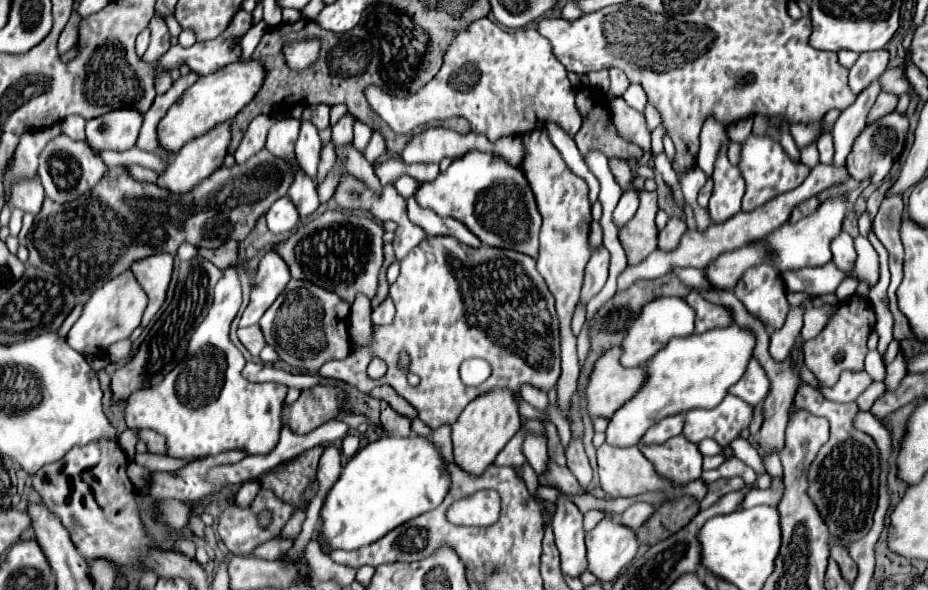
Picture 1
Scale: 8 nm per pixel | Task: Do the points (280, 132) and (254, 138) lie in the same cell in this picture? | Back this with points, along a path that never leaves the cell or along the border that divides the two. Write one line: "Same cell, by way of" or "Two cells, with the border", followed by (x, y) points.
Two cells, with the border (265, 147), (266, 138), (268, 132), (270, 131), (270, 128), (279, 119), (281, 119), (282, 116)

